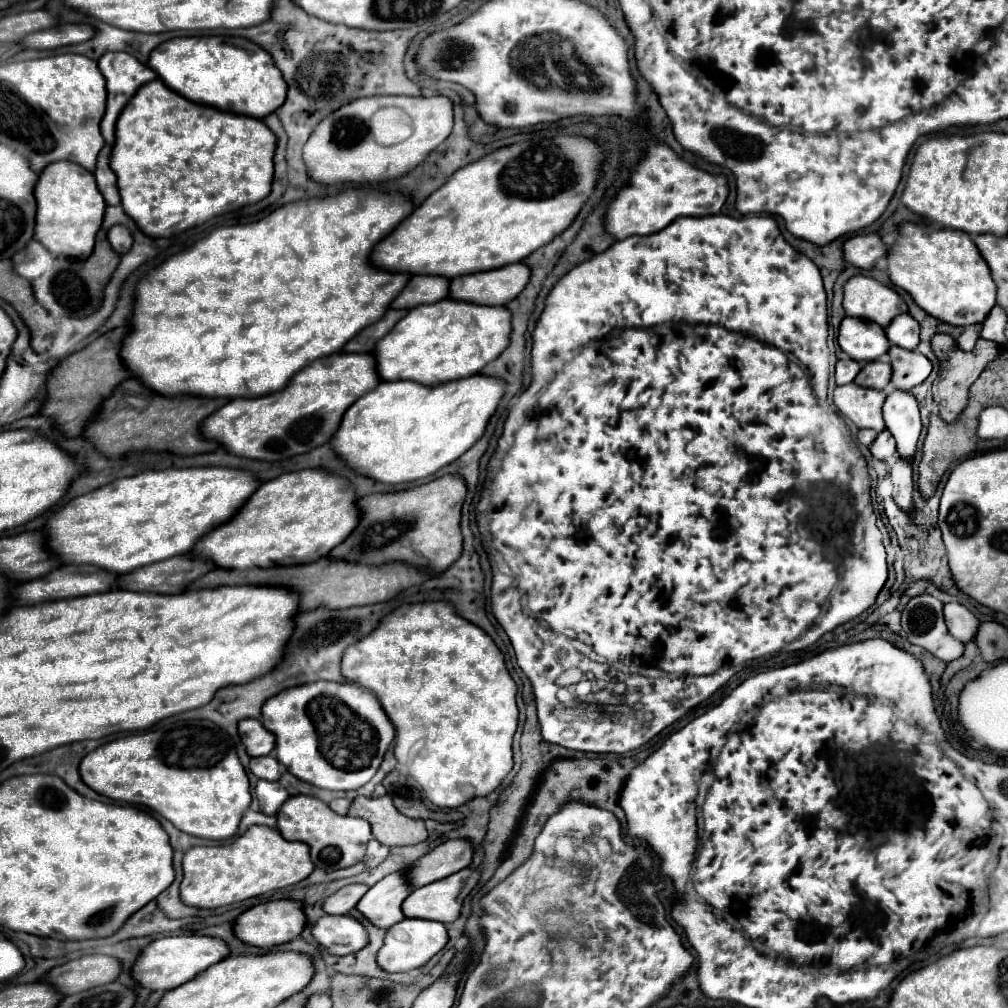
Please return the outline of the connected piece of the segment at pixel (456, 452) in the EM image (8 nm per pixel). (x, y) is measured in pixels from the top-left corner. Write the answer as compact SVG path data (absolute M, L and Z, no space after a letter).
M484 375L440 389L424 389L414 381L382 381L350 405L330 445L346 467L362 477L386 485L418 481L456 461L482 437L502 395L504 381Z

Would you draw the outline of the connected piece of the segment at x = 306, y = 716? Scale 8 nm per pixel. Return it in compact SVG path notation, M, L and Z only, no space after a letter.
M316 681L284 689L262 705L262 725L274 733L276 759L292 775L330 791L352 791L366 785L394 739L394 727L378 699L354 683Z

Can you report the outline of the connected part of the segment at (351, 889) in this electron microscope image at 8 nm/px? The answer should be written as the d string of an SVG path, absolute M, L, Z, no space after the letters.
M346 885L342 889L338 889L336 893L332 893L324 903L322 909L328 915L346 915L348 911L354 909L356 901L366 893L366 885Z

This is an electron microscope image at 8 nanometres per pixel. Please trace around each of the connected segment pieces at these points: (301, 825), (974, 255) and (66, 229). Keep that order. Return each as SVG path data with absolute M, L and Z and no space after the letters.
M308 795L290 797L278 811L278 829L286 841L302 841L312 851L312 861L324 871L336 871L360 863L366 845L372 839L368 821L354 819L348 815L336 815L324 801Z
M904 221L898 225L898 239L888 249L886 259L892 285L908 291L916 305L944 323L962 327L982 323L996 305L996 283L990 269L972 237L964 231Z
M54 161L48 163L40 175L38 183L34 187L34 197L36 197L36 229L34 229L34 239L40 241L50 253L56 257L66 257L66 259L78 259L84 261L88 253L94 249L94 237L102 225L102 215L106 209L106 203L96 189L96 181L88 169L80 169L80 165L72 161Z

